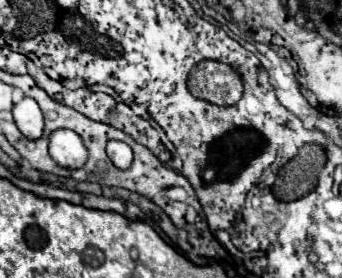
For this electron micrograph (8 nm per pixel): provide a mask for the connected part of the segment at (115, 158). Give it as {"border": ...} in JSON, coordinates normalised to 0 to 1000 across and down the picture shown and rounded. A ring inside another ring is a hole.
{"border":[[[319,507],[313,514],[313,558],[348,608],[371,608],[389,586],[389,543],[360,507]]]}

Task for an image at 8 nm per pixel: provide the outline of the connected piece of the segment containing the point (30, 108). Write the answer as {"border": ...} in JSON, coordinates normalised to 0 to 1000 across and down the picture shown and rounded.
{"border":[[[67,349],[38,385],[38,428],[79,500],[114,500],[126,486],[126,406],[102,356]]]}

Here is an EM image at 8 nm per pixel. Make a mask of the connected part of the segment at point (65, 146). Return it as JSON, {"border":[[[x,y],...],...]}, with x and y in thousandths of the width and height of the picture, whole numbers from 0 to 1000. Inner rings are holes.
{"border":[[[167,464],[143,500],[143,558],[155,579],[196,608],[231,608],[254,579],[254,529],[208,464]]]}

